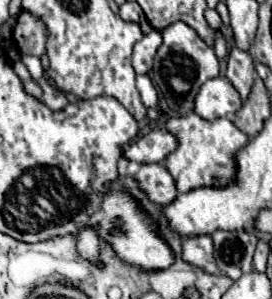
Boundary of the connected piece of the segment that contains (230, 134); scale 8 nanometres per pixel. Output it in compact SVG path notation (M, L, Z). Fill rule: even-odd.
M191 113L187 117L169 119L167 129L175 133L179 141L177 151L165 159L165 167L175 177L179 193L189 193L199 187L227 187L235 183L235 153L247 145L249 135L239 131L229 119L205 121L199 115Z

